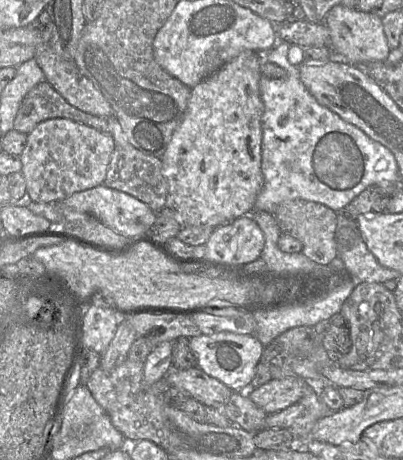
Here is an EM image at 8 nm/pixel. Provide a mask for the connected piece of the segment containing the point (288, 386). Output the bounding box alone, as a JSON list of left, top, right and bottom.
[248,374,307,415]

